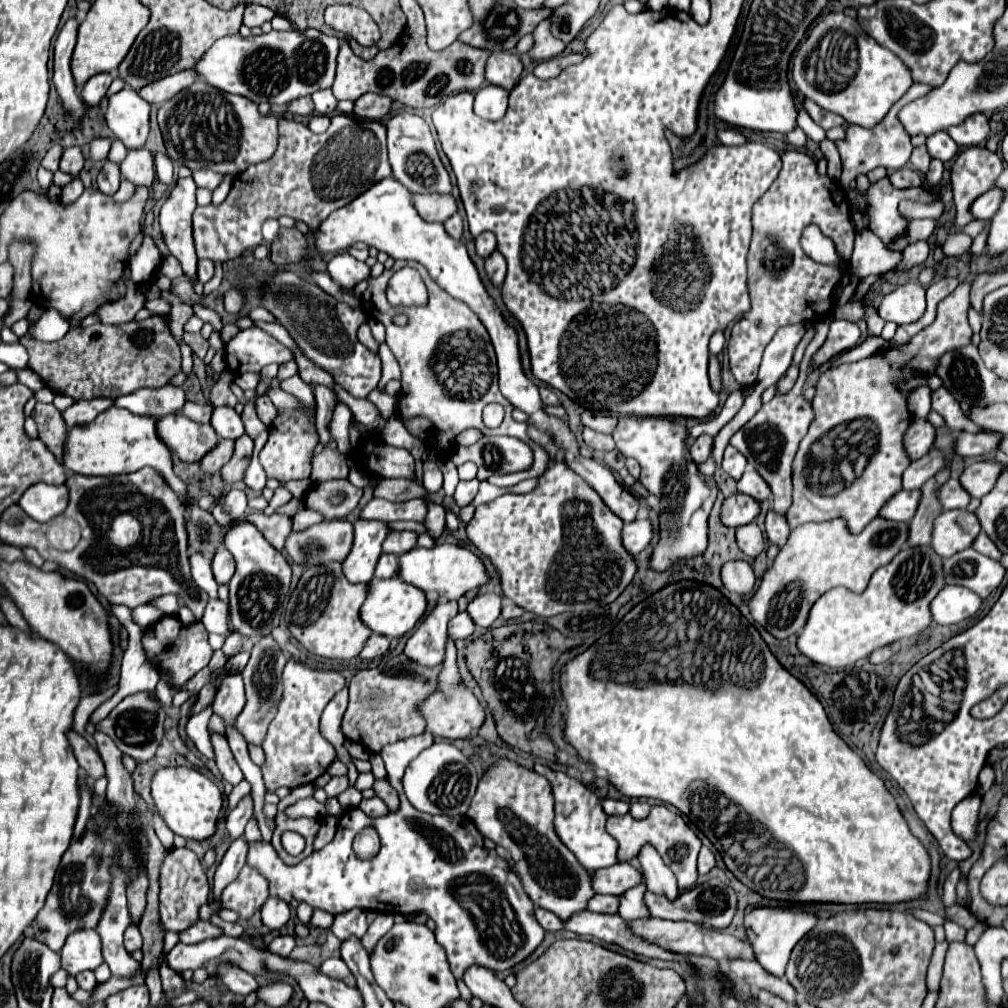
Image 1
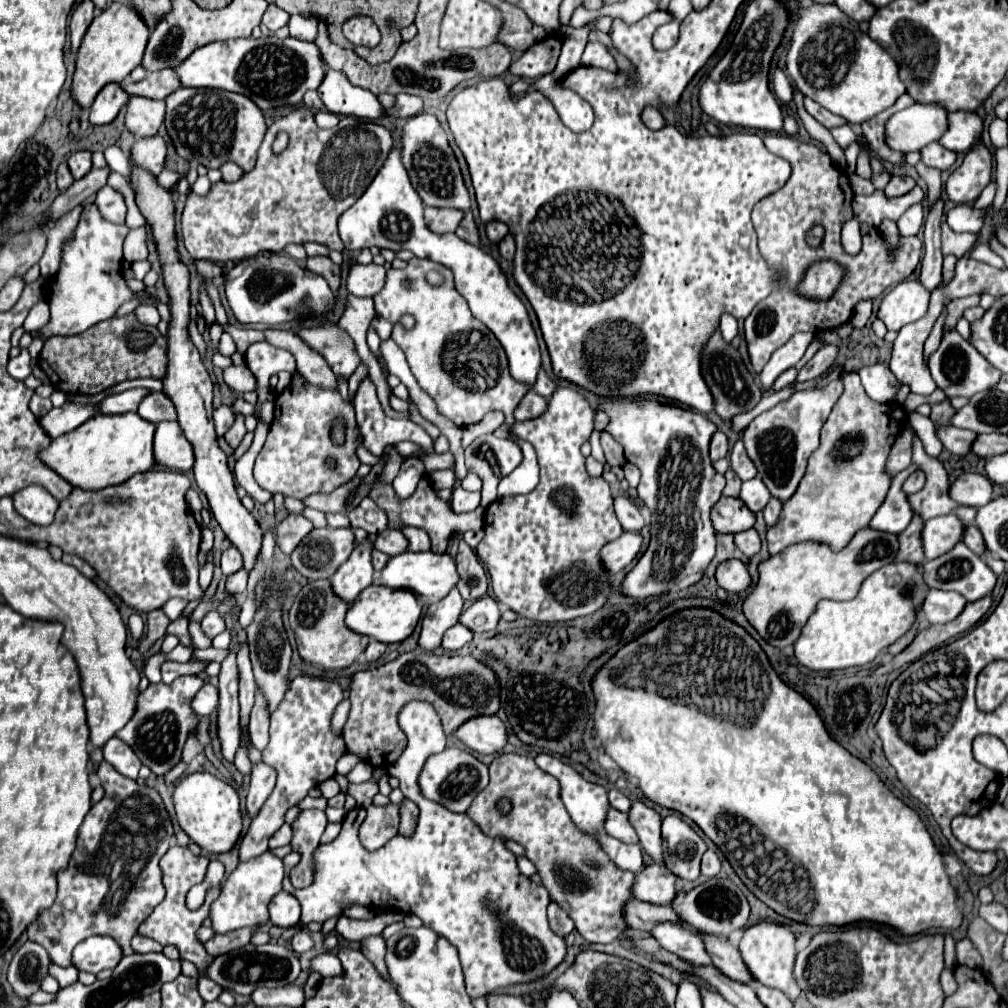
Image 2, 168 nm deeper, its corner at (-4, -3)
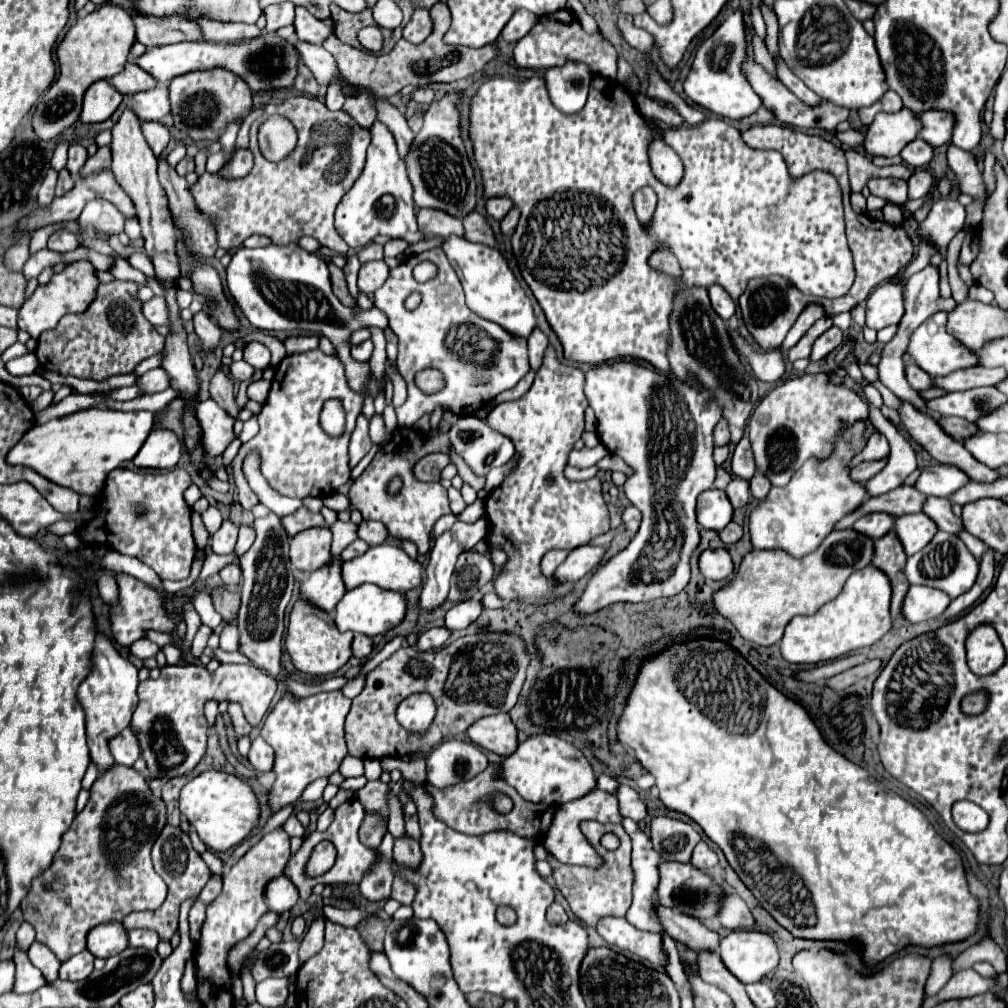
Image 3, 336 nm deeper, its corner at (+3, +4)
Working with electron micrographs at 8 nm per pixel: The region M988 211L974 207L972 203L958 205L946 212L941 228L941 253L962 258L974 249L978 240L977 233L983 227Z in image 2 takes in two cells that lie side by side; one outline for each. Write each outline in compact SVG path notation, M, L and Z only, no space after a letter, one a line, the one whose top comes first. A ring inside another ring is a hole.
M972 203L956 204L946 212L945 222L954 232L979 233L988 213L986 209L974 207Z
M946 222L940 224L941 228L941 253L944 256L952 255L958 259L962 258L969 250L974 249L978 240L977 233L958 233L951 231Z

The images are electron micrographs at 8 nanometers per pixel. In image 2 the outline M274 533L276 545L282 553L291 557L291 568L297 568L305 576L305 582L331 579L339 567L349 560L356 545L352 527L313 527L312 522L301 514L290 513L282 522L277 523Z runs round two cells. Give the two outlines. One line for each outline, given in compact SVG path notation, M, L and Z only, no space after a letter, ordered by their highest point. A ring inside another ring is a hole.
M292 514L285 517L282 522L277 523L274 535L276 536L276 545L281 548L281 552L285 555L291 555L293 549L297 547L299 542L313 530L312 522L301 514Z
M314 527L289 555L292 562L291 568L297 568L305 576L305 582L331 579L339 567L349 560L355 545L356 539L352 527Z

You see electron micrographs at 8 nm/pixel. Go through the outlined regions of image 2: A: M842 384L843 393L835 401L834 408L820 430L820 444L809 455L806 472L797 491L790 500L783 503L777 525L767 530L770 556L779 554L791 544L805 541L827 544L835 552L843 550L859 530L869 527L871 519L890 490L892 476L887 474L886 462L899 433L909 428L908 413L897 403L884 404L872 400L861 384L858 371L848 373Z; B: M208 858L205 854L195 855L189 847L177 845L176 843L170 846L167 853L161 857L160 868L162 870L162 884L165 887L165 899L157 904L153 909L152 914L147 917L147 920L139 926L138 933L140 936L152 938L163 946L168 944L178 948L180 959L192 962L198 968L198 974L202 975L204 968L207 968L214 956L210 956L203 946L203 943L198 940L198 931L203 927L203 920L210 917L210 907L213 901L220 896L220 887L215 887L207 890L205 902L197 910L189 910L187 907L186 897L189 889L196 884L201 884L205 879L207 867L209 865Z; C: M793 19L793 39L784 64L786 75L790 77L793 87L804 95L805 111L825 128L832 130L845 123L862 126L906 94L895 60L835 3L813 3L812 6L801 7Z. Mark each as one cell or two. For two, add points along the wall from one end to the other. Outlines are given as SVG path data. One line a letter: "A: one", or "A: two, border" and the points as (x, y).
A: one
B: one
C: two, border (804, 97), (814, 99), (833, 113), (839, 115), (846, 122)

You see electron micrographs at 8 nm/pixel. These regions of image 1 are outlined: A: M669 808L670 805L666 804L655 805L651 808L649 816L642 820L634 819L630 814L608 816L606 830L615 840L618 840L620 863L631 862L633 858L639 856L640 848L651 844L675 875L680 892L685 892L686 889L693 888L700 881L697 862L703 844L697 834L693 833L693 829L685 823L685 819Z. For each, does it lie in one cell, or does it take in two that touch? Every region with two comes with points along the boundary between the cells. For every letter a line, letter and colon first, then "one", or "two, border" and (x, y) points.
A: one

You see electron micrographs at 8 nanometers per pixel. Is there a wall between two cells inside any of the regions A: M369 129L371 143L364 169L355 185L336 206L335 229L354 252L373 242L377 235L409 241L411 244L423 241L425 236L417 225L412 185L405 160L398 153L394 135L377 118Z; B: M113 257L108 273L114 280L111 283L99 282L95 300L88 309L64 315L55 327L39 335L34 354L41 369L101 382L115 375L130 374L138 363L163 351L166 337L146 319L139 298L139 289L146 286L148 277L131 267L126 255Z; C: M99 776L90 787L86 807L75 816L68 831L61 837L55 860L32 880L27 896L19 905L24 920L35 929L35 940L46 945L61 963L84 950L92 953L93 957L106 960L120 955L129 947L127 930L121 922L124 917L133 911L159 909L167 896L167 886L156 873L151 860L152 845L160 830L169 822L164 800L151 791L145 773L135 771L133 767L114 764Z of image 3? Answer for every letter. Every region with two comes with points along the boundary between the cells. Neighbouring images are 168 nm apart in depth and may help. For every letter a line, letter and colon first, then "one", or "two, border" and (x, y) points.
A: one
B: two, border (114, 278), (132, 280), (141, 285)
C: two, border (120, 922), (107, 921), (95, 926), (86, 936), (87, 949)

